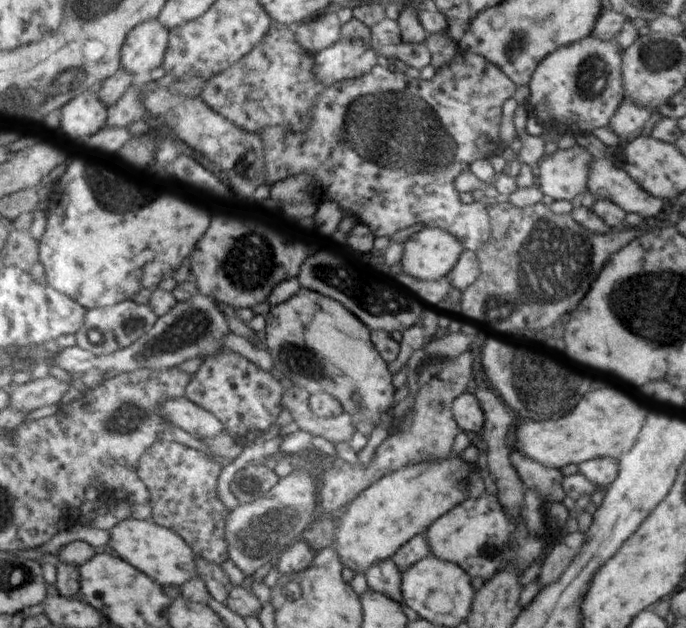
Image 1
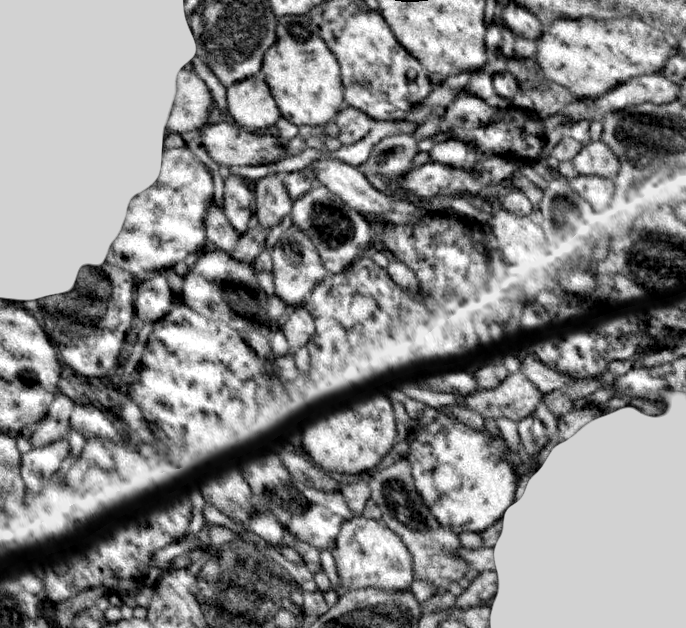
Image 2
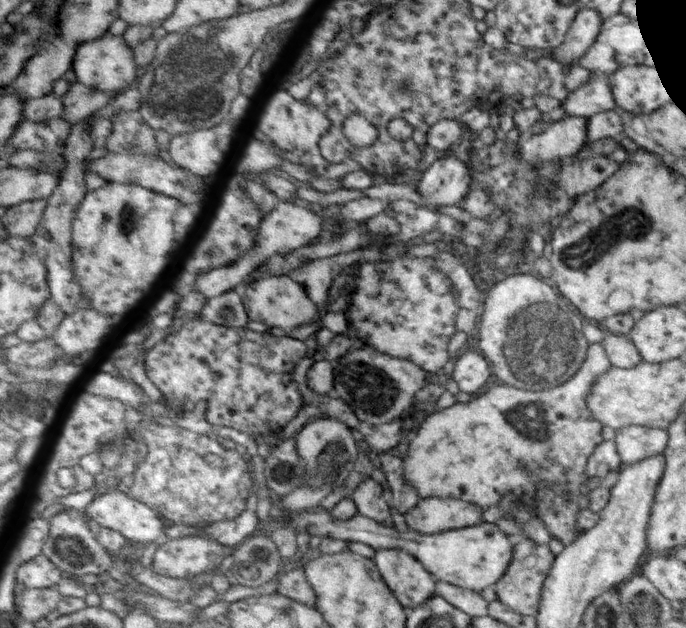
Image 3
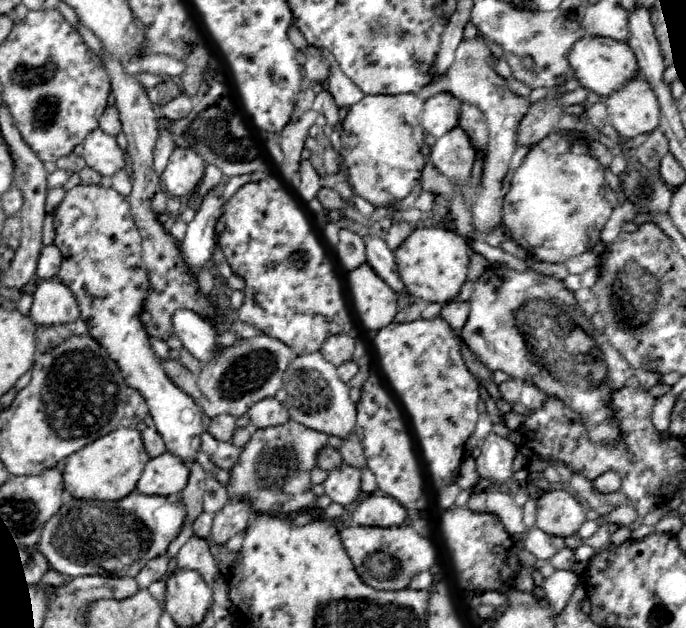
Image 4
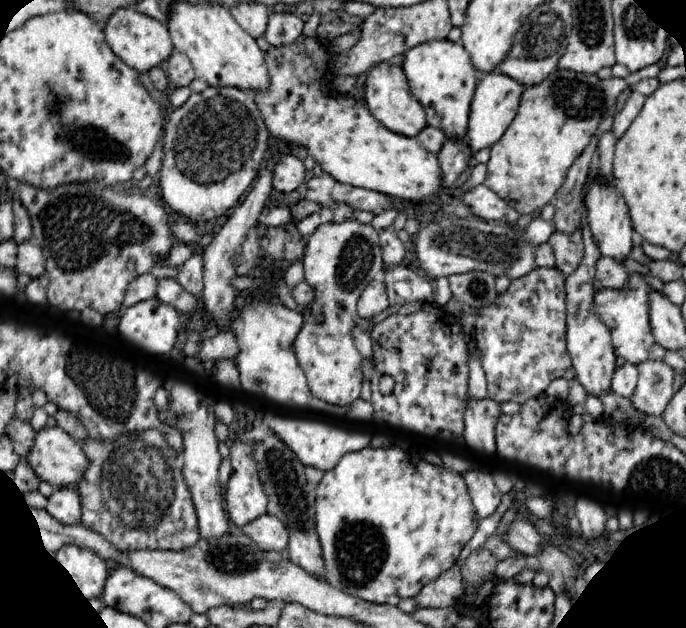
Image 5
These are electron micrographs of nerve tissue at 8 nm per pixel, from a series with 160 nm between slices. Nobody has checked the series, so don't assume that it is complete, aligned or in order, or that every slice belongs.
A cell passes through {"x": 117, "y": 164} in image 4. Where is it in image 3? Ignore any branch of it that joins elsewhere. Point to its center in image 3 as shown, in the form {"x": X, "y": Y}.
{"x": 33, "y": 605}

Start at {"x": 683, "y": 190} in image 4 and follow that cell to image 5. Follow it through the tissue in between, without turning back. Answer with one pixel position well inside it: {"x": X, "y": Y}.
{"x": 85, "y": 572}

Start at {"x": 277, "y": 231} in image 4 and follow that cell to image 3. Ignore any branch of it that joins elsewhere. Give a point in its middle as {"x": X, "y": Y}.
{"x": 246, "y": 380}

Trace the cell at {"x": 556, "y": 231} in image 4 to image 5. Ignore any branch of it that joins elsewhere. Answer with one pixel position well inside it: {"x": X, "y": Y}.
{"x": 268, "y": 532}

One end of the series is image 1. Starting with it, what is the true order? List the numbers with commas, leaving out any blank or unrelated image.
1, 5, 3, 2, 4

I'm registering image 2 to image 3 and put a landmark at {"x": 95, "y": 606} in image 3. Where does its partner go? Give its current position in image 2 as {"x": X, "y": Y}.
{"x": 561, "y": 143}

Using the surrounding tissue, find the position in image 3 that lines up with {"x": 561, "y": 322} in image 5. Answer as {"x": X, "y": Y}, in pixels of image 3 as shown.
{"x": 184, "y": 518}

